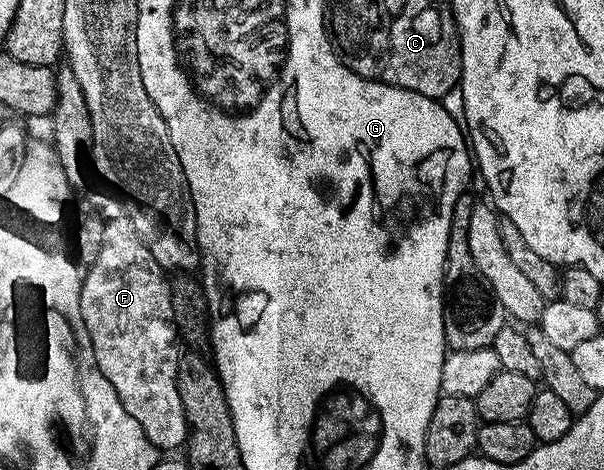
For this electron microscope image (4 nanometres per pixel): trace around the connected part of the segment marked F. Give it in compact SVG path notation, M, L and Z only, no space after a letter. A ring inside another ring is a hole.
M117 215L106 220L100 258L85 269L80 294L80 314L91 334L100 374L114 381L115 387L122 392L126 407L138 417L139 424L150 433L151 440L168 445L170 450L181 449L186 443L186 422L184 406L180 406L180 394L176 390L180 337L174 328L170 280L156 258L152 258L152 250L144 246L134 223L125 215Z

